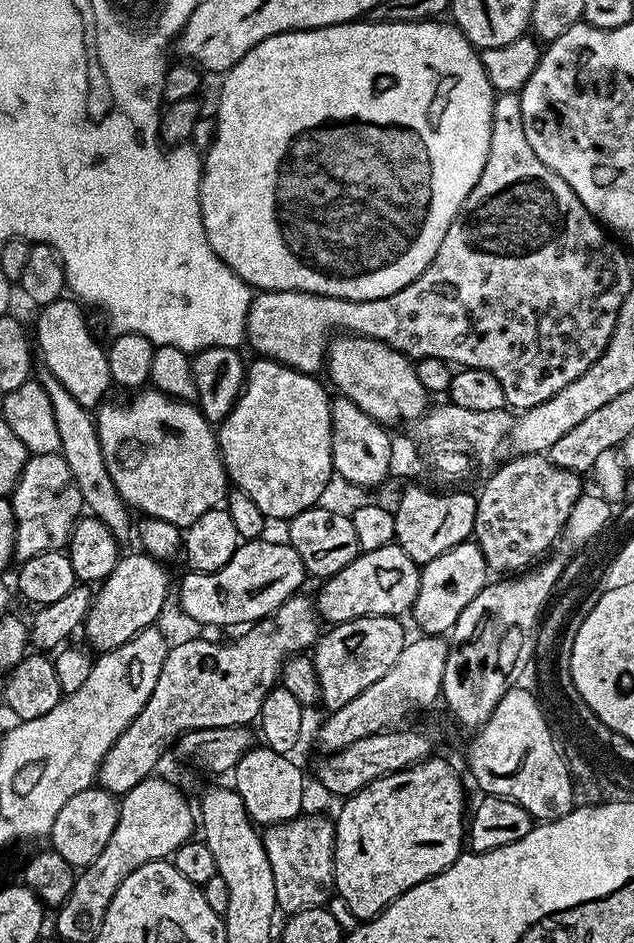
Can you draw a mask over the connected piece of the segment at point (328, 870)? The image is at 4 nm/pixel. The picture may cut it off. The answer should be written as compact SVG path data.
M301 814L280 824L269 824L263 829L262 839L270 870L274 874L276 906L281 913L291 914L307 908L327 905L334 895L334 850L336 825L324 816Z

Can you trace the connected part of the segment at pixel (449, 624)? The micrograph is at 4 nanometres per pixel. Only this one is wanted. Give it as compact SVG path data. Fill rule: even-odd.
M465 542L438 554L429 564L420 569L418 598L412 604L411 615L416 616L416 624L421 633L438 636L451 633L458 622L458 614L489 583L490 571L482 550L475 542Z

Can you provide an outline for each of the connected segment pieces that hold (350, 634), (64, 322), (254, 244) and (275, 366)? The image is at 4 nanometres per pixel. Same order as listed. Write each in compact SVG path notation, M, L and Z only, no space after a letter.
M363 616L350 622L333 624L321 635L311 653L314 666L318 670L320 704L331 710L346 706L350 698L358 698L362 690L374 686L402 654L406 643L401 621L394 616Z
M66 296L39 309L39 316L34 328L34 340L40 355L44 358L43 365L50 369L62 386L73 395L82 406L89 410L97 409L109 388L112 388L110 366L105 347L92 338L83 307L75 300Z
M439 19L410 22L409 24L349 22L325 28L305 28L299 32L283 32L258 42L258 46L251 48L233 68L228 69L223 77L224 85L220 88L220 101L216 104L216 137L213 138L208 153L205 151L202 156L200 209L206 238L214 250L214 254L218 254L218 258L222 258L222 262L226 262L226 266L230 266L230 270L234 270L234 274L238 274L238 278L242 278L245 284L265 292L313 292L315 296L333 296L343 300L373 300L393 296L398 290L410 286L410 282L414 282L414 278L418 278L422 274L422 270L426 270L426 266L430 266L434 254L438 254L438 246L442 246L442 238L446 238L446 230L450 230L450 222L454 222L454 218L460 213L460 207L466 202L470 190L474 190L474 186L486 166L486 158L490 154L492 111L497 98L490 78L486 78L486 70L480 61L480 52L472 47L455 23L440 23L444 22Z
M256 358L247 365L244 388L237 398L236 404L230 410L230 414L218 426L218 443L220 445L220 456L224 460L224 471L228 473L228 479L239 491L250 494L250 498L262 510L262 514L269 520L281 520L287 522L293 520L302 510L315 508L321 503L320 495L328 488L328 479L333 479L332 471L332 423L330 422L330 396L324 393L322 385L316 381L315 375L299 372L293 368L287 368L276 360Z

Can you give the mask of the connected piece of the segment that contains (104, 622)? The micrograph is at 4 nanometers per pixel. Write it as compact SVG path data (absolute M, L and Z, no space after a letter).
M136 550L133 556L124 556L121 560L119 557L113 563L112 572L95 589L86 621L87 643L97 653L103 654L122 646L144 628L157 623L156 619L168 600L168 572L164 568L167 567L161 561L143 550Z

